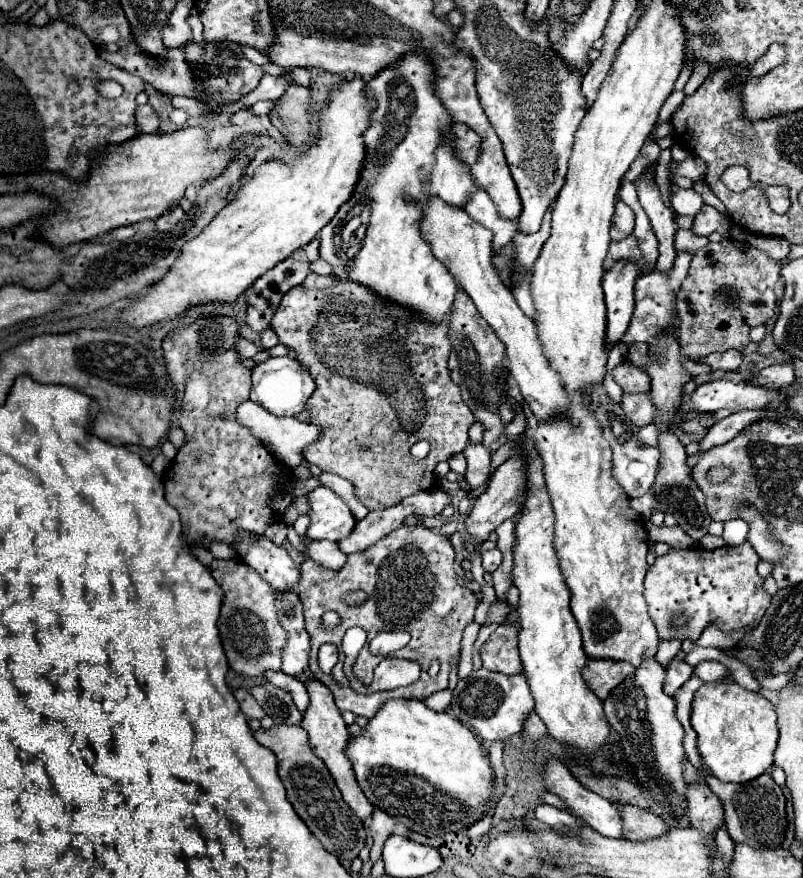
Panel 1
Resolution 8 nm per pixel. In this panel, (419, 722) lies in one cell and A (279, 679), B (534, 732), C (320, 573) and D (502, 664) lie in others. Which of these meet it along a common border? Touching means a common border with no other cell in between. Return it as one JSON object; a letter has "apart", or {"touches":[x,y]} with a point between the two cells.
{"A":"apart","B":"apart","C":{"touches":[396,698]},"D":"apart"}

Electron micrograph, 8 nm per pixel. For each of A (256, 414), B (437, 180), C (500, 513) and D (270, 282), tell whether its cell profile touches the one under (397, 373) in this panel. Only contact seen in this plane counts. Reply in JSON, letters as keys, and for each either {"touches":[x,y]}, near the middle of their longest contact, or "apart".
{"A":{"touches":[316,440]},"B":{"touches":[387,299]},"C":"apart","D":{"touches":[283,297]}}

